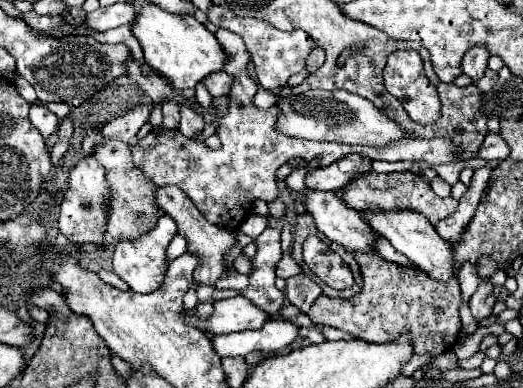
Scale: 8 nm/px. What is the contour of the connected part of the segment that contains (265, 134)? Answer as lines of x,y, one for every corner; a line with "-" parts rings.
217,28
215,32
219,44
227,48
225,52
231,54
231,62
225,66
227,72
233,74
233,86
229,96
229,112
220,120
220,139
223,146
219,150
209,150
205,144
199,144
195,140
187,140
179,130
169,130
165,126
153,128
143,140
133,146
133,160
139,170
145,174
151,174
151,182
155,186
179,186
193,204
201,210
201,214
217,226
223,226
227,230
235,230
245,216
249,214
255,200
271,202
277,198
277,182
275,182
275,170
283,166
289,158
301,156
307,162
319,160
319,166
329,166
335,160
349,156
349,154
361,154
371,160
421,160
427,164
447,164
447,162
465,162
463,148
449,140
449,138
429,138
429,140
401,140
395,144
389,144
387,148
373,148
373,146
349,146
339,142
323,142
323,140
299,140
293,136
287,136
275,128
275,120
279,120
279,108
261,110
253,106
253,98
259,90
257,82
247,74
251,56
247,56
247,48
243,44
243,38
231,30

